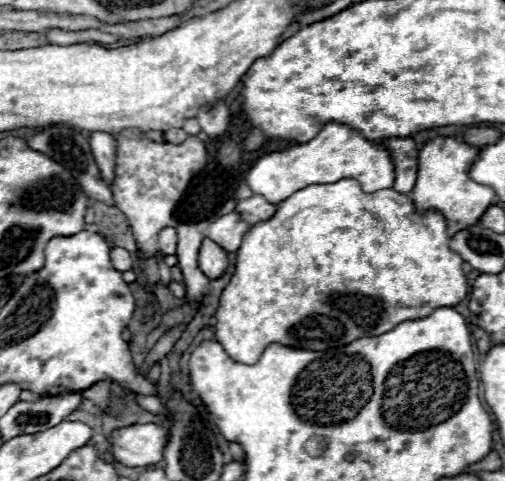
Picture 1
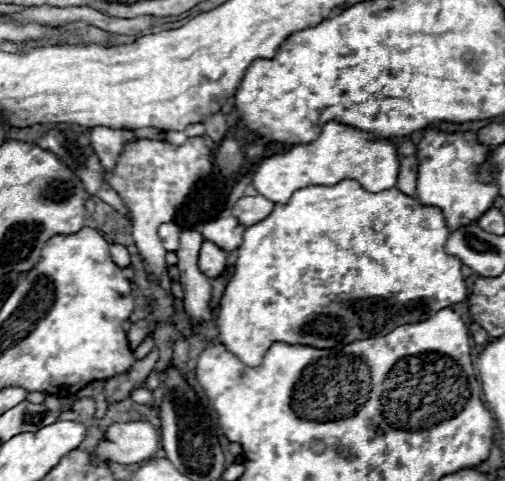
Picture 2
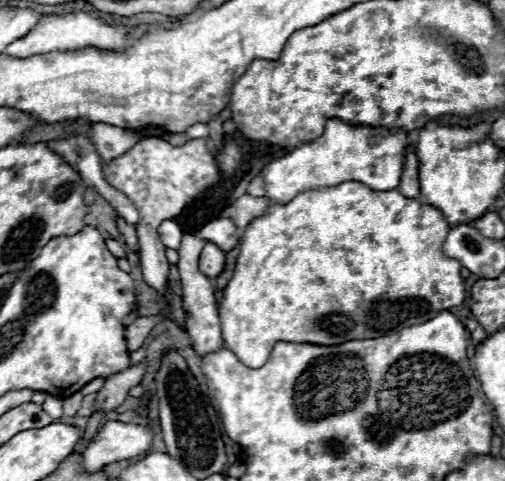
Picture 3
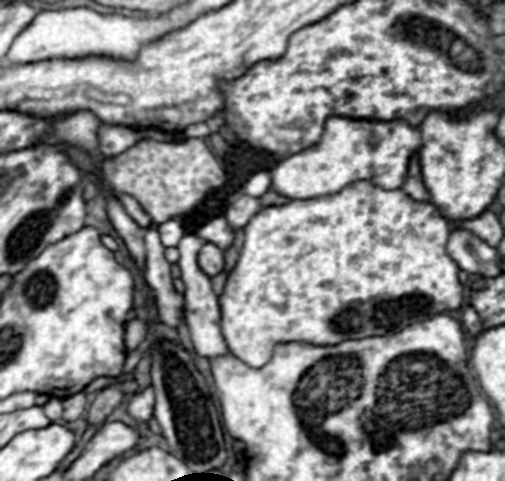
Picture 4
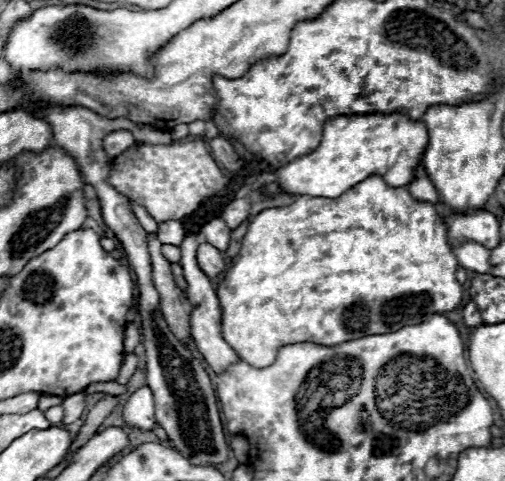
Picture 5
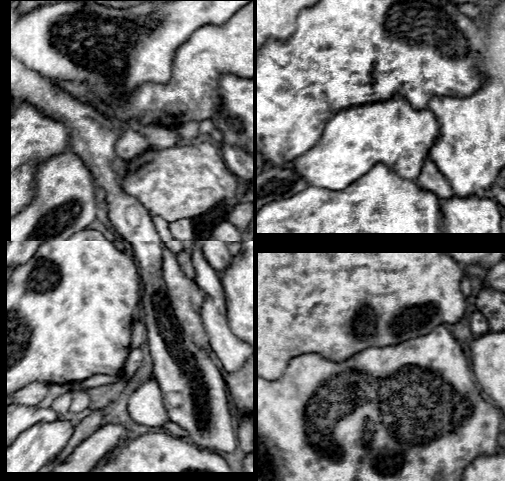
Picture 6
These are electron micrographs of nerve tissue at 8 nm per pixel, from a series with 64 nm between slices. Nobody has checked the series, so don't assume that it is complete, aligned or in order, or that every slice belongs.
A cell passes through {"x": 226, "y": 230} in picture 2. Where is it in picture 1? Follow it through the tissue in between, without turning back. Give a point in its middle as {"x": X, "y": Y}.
{"x": 228, "y": 231}

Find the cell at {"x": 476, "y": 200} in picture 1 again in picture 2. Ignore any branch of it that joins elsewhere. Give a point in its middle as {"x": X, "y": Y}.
{"x": 449, "y": 162}

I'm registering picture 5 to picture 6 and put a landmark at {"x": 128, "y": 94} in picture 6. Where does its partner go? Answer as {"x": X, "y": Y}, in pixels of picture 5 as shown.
{"x": 118, "y": 93}

